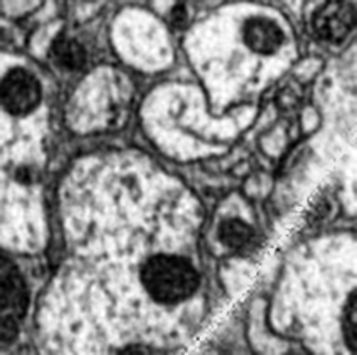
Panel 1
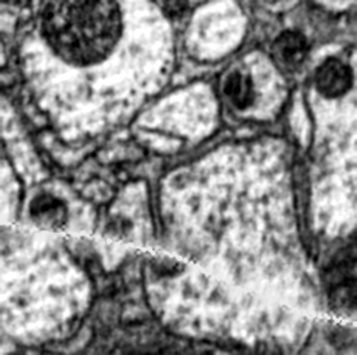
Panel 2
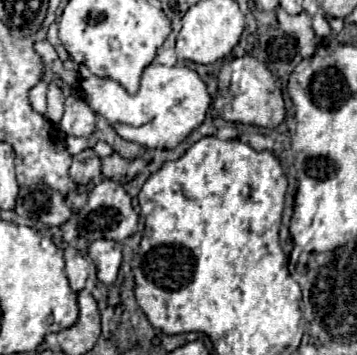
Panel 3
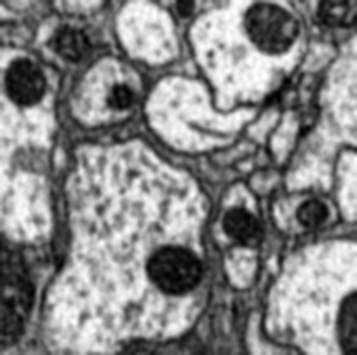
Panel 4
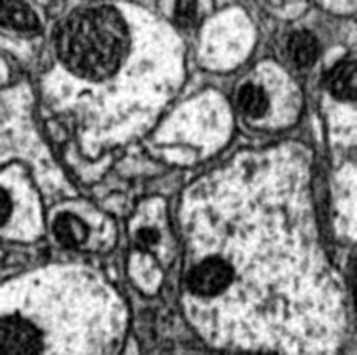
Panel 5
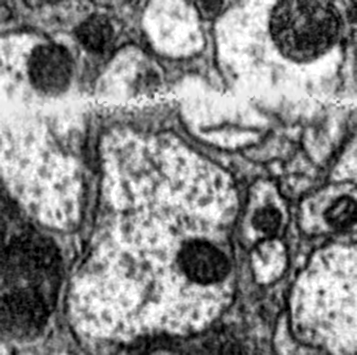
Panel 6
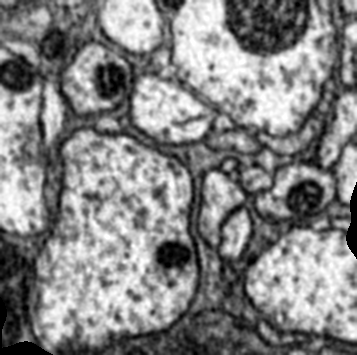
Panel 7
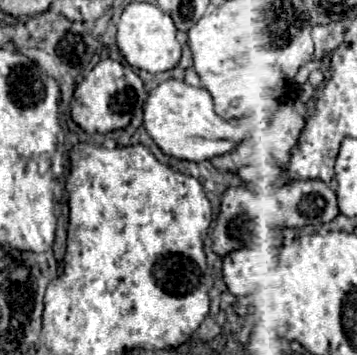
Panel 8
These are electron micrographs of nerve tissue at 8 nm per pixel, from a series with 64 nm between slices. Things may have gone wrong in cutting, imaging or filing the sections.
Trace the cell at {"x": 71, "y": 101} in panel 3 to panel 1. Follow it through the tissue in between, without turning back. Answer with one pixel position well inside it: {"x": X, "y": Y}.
{"x": 276, "y": 144}

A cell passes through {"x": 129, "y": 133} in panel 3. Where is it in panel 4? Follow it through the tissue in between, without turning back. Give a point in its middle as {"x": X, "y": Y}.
{"x": 179, "y": 110}

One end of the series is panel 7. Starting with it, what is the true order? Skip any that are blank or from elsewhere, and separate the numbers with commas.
7, 2, 5, 6, 8, 4, 1, 3

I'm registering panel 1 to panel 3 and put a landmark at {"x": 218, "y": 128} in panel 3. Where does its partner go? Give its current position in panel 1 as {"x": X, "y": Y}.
{"x": 128, "y": 139}

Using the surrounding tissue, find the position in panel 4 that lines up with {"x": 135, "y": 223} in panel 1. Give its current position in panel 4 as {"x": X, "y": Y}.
{"x": 140, "y": 216}

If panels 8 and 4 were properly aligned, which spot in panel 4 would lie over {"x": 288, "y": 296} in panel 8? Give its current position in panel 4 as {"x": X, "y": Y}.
{"x": 290, "y": 302}

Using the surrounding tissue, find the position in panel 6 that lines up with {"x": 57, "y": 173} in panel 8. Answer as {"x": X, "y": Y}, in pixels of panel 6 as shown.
{"x": 88, "y": 157}

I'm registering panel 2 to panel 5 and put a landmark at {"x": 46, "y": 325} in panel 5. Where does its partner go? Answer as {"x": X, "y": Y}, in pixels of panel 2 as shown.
{"x": 5, "y": 301}

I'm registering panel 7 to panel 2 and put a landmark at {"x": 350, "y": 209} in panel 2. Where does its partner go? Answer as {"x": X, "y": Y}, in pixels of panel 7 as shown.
{"x": 3, "y": 206}

